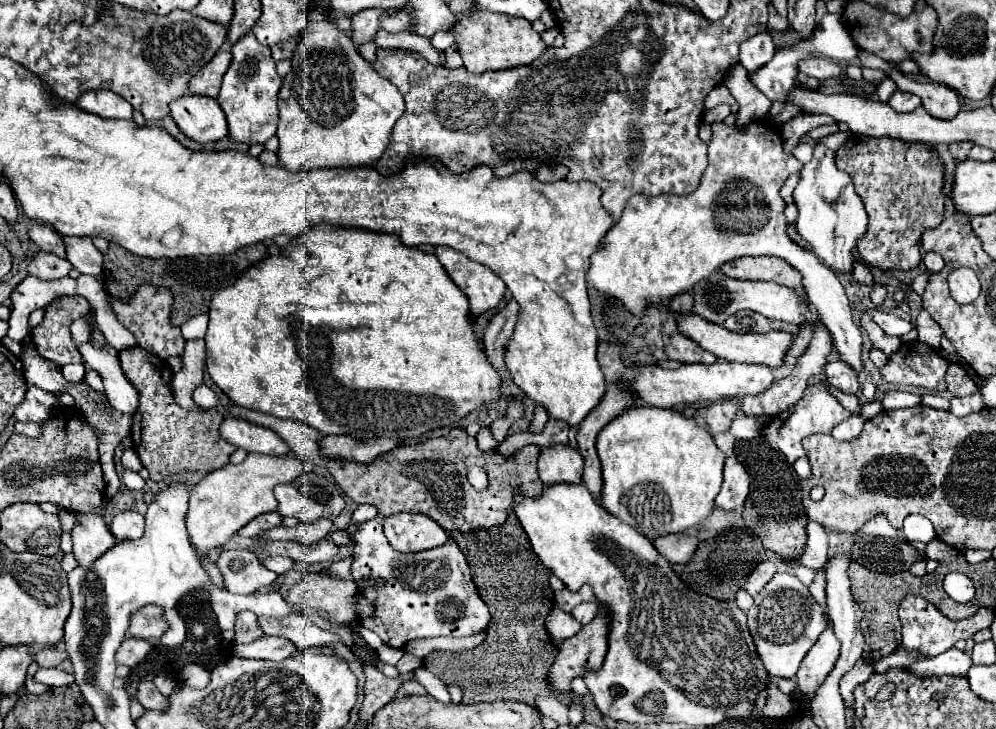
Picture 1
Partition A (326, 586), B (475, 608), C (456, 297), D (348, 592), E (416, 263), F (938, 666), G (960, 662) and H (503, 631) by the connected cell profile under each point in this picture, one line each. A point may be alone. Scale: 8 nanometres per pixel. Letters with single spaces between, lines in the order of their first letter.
A D
B
C E
F G
H

